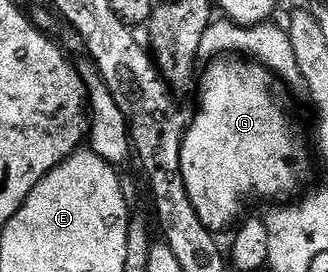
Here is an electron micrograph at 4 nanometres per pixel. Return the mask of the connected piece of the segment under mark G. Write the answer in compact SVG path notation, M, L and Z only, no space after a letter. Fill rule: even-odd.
M244 57L224 58L228 59L220 59L217 63L210 64L208 72L206 72L205 75L203 72L202 87L204 83L204 92L200 95L200 112L198 112L196 116L194 114L191 116L190 122L185 130L184 144L182 145L182 165L180 166L180 172L186 181L186 193L190 193L190 201L194 201L194 209L198 213L202 225L206 225L213 233L220 233L223 227L230 226L229 228L231 228L233 224L241 218L240 210L244 207L244 199L250 198L251 195L257 195L260 199L280 199L276 201L288 201L293 198L291 195L294 194L299 187L304 186L312 177L311 161L303 159L303 157L300 156L304 151L304 143L296 136L296 123L292 120L292 115L288 112L288 107L284 104L283 97L276 92L276 85L278 86L276 75L267 69L263 63L257 61L249 61Z

